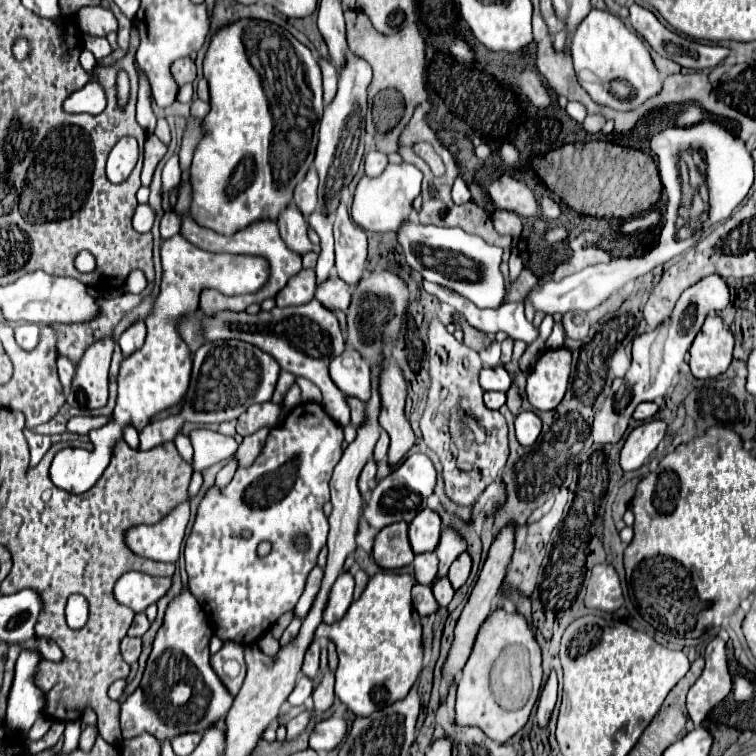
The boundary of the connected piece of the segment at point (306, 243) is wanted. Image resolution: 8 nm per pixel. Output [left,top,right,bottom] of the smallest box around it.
[278,206,320,254]

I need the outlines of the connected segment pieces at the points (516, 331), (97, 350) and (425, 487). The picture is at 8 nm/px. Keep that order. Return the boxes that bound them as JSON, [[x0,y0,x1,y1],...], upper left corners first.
[[424,282,538,344],[66,338,114,408],[364,454,436,530]]

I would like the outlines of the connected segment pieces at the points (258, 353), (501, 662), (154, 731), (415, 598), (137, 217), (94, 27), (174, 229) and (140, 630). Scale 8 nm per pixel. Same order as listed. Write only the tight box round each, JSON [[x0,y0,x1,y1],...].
[[138,340,280,450],[456,610,542,744],[120,588,234,742],[412,584,438,618],[134,204,154,232],[78,6,118,36],[160,212,182,240],[128,612,150,636]]

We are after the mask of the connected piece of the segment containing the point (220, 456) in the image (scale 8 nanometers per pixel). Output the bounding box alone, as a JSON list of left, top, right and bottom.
[190,430,238,472]

